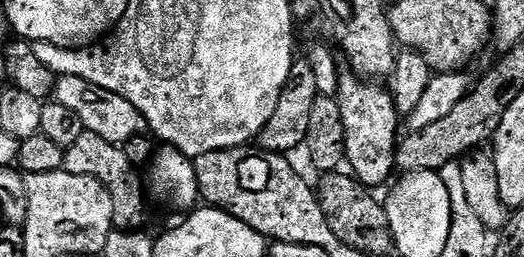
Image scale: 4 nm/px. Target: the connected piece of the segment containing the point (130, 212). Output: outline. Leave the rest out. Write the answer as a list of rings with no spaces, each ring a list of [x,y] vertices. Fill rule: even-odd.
[[[83,130],[79,139],[71,147],[65,148],[66,156],[62,162],[62,170],[73,175],[92,177],[108,189],[108,197],[112,197],[112,221],[119,231],[142,231],[146,223],[146,203],[148,191],[139,168],[128,161],[123,148],[117,143],[104,141],[104,137],[96,137],[96,133]]]

